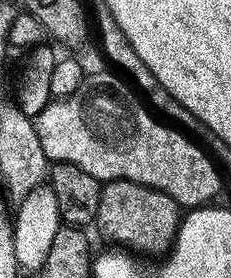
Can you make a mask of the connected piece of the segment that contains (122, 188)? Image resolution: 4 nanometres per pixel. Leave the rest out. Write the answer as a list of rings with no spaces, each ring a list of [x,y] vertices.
[[[110,180],[101,185],[96,225],[111,240],[111,245],[131,253],[169,252],[178,225],[182,222],[183,209],[168,194],[148,185],[138,185],[126,180]]]

